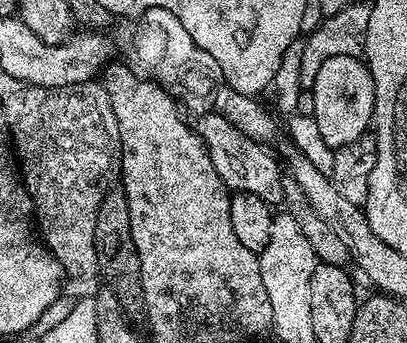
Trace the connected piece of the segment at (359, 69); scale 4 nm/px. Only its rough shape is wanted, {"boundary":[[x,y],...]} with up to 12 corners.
{"boundary":[[328,57],[310,91],[330,149],[368,131],[374,80],[361,58]]}

